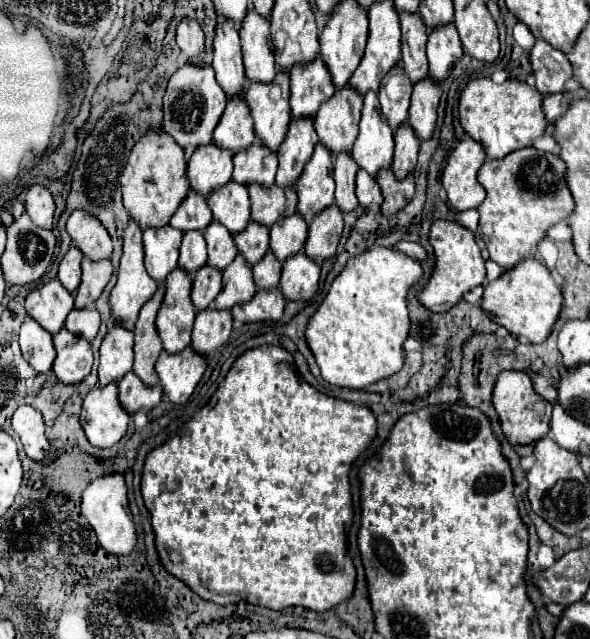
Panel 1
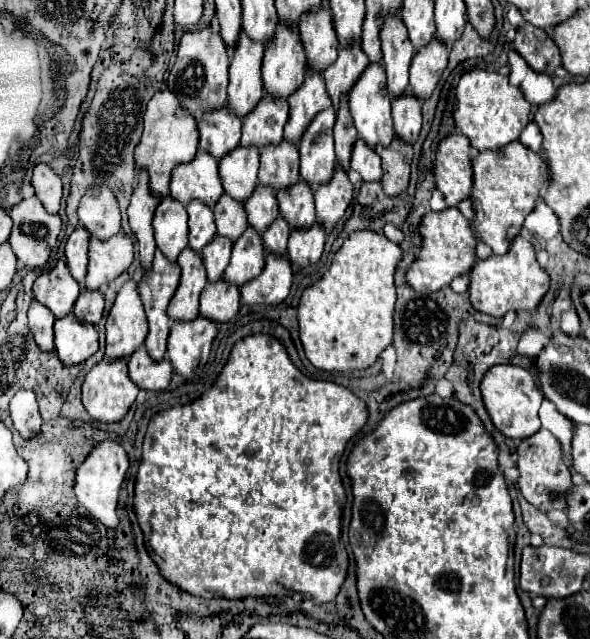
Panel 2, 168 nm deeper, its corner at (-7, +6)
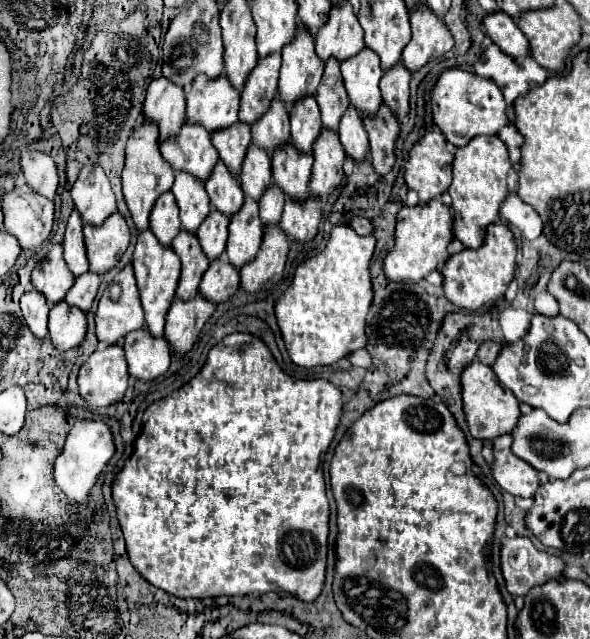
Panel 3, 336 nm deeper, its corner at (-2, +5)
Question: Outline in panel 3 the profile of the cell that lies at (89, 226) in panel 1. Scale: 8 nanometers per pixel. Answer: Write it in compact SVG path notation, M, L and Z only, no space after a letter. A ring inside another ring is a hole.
M86 164L82 166L78 180L70 188L72 200L82 214L84 224L98 226L106 220L112 212L116 212L114 192L110 188L108 176L104 174L102 166Z

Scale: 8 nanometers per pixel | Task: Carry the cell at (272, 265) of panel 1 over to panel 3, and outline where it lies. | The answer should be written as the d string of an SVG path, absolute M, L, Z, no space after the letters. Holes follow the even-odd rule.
M272 182L270 188L266 190L266 196L262 196L262 200L258 202L260 204L260 218L266 226L280 222L284 200L286 200L286 196L282 196L282 192L278 192L278 188L274 188L274 182Z

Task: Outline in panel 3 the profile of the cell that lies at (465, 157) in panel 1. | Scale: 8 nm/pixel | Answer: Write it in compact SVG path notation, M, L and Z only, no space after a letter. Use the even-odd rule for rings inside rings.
M426 132L410 150L408 160L404 164L404 182L408 190L414 190L420 202L432 200L448 190L452 180L452 154L446 150L446 138L440 132Z

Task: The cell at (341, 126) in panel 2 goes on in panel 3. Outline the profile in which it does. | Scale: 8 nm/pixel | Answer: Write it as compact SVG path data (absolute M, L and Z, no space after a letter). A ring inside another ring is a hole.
M330 58L330 62L326 62L324 74L322 74L322 84L318 86L318 92L316 92L316 102L320 106L324 126L330 130L338 130L340 118L346 112L346 108L350 106L350 102L348 102L344 84L342 84L340 62L334 58Z

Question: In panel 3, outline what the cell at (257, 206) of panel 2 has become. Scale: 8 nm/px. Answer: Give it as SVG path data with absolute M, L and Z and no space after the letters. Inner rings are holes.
M250 144L250 152L246 152L246 160L242 162L242 172L240 172L240 184L244 194L258 200L262 192L268 188L270 180L272 180L270 154Z

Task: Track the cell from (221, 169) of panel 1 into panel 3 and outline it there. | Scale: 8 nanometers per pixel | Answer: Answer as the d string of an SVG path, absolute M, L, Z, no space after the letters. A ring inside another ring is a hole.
M226 74L218 80L206 80L206 76L198 76L186 96L186 104L190 122L198 122L208 132L216 132L232 126L238 120L240 92L230 88Z

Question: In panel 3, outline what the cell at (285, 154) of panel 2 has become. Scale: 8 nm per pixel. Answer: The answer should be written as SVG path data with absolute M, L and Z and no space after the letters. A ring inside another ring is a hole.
M276 96L274 104L270 104L270 112L252 124L252 142L272 154L278 146L290 140L290 122L288 122L288 106Z

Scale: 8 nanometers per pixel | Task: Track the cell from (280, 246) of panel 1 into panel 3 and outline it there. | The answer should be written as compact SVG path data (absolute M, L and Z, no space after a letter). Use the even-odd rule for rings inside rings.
M292 144L272 152L272 178L288 198L298 202L308 198L312 160L312 156L302 156L302 152L298 152Z

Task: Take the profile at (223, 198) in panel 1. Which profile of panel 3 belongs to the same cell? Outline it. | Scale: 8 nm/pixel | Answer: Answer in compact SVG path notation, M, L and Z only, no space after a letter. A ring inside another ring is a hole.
M234 124L234 128L226 128L226 132L214 132L212 144L220 154L220 160L228 166L228 170L238 176L242 168L242 160L246 156L246 148L250 144L250 126Z

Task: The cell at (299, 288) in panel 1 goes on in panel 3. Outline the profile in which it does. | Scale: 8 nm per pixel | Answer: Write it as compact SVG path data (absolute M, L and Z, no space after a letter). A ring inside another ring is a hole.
M310 196L306 204L294 204L294 200L286 200L286 208L282 212L280 226L290 238L312 240L318 234L320 218L322 218L320 198Z

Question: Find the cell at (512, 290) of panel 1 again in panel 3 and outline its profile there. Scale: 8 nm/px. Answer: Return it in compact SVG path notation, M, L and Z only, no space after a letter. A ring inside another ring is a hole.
M490 224L486 228L486 236L482 248L476 250L462 250L452 254L444 268L440 270L444 278L444 296L458 308L464 310L478 310L488 302L496 302L504 296L504 290L514 280L516 272L516 242L506 224Z

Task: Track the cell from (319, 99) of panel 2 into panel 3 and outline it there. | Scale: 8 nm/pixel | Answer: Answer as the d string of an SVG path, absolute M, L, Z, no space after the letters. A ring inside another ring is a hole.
M298 24L292 44L282 48L278 96L290 106L298 98L314 96L324 72L324 62L314 52L314 38L304 24Z

